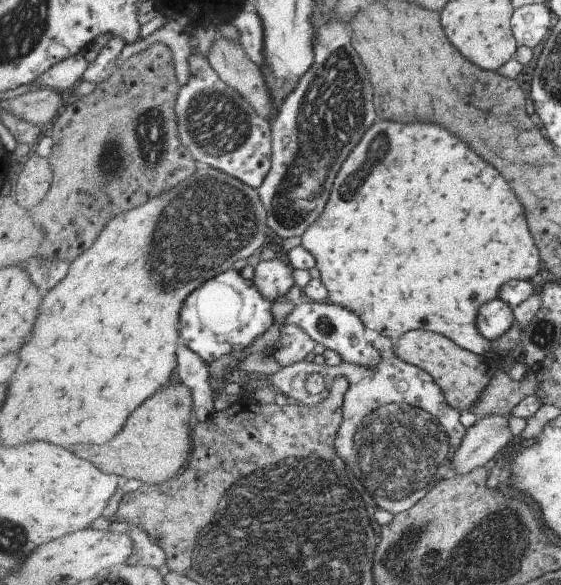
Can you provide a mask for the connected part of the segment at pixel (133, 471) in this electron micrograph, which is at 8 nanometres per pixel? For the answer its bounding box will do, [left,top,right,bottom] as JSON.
[76,383,194,486]

